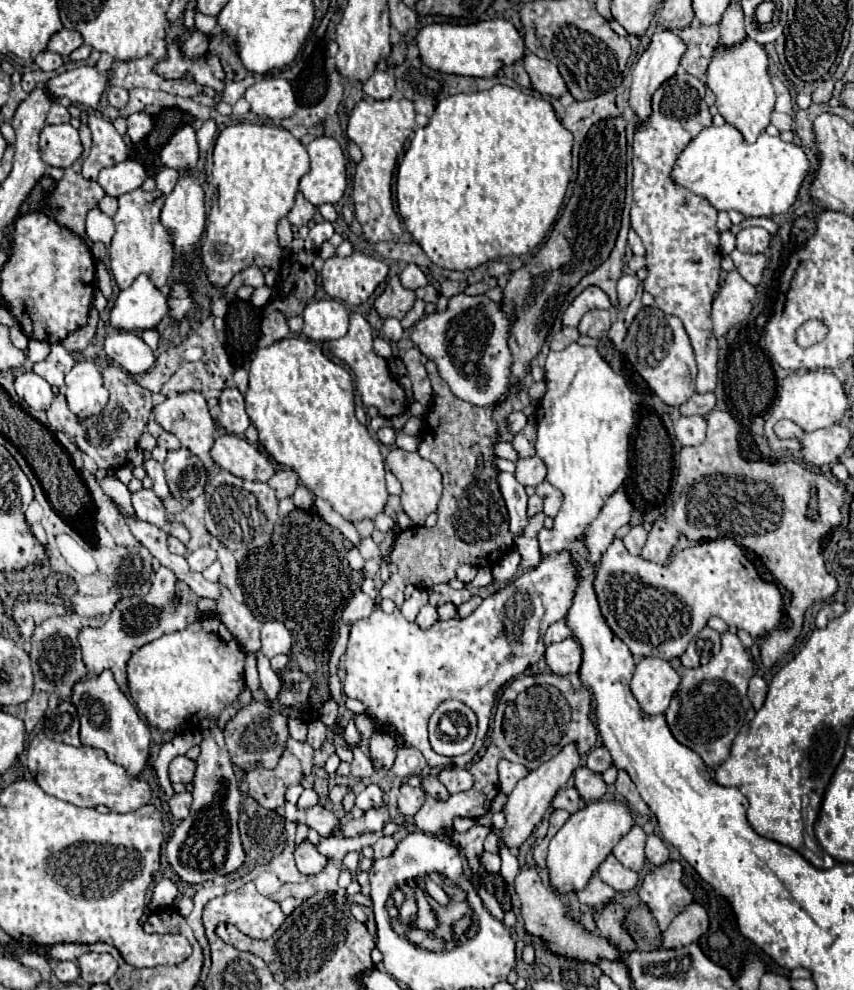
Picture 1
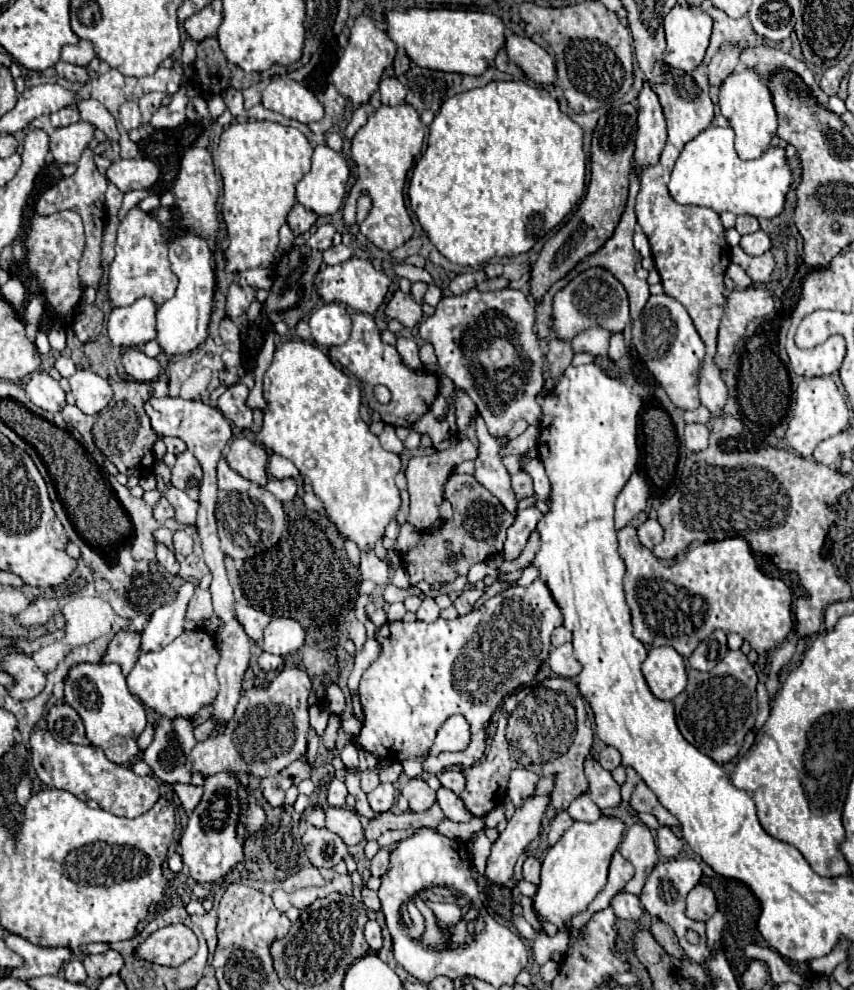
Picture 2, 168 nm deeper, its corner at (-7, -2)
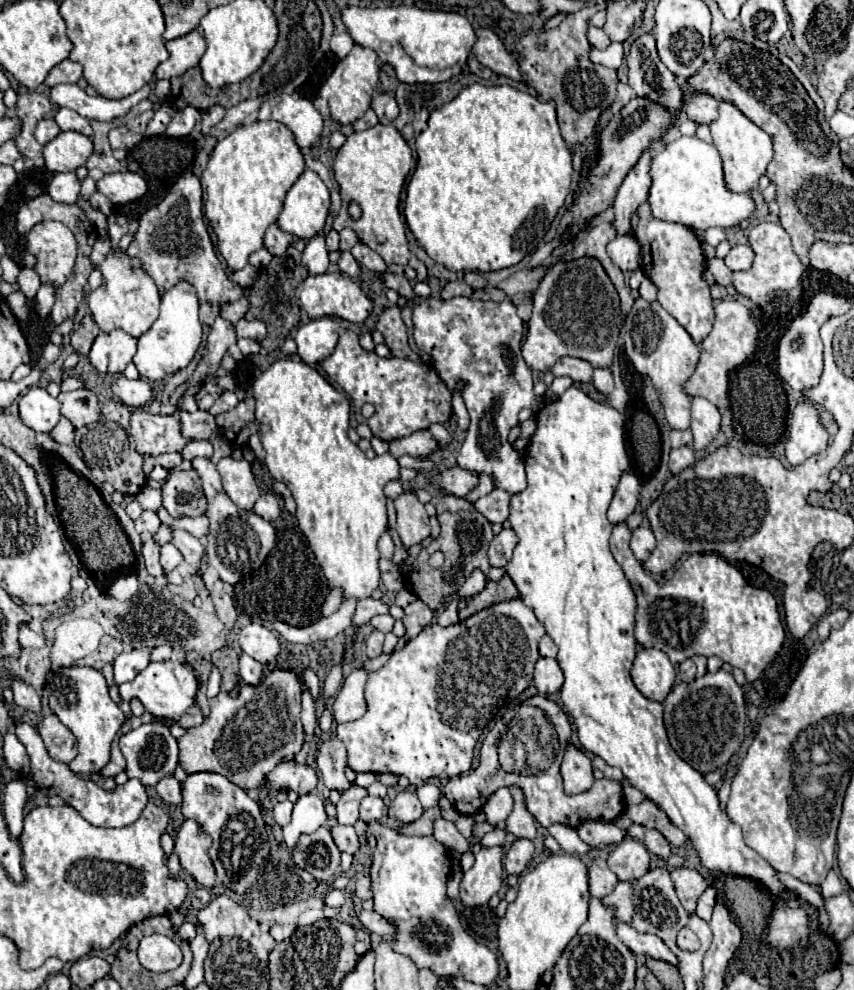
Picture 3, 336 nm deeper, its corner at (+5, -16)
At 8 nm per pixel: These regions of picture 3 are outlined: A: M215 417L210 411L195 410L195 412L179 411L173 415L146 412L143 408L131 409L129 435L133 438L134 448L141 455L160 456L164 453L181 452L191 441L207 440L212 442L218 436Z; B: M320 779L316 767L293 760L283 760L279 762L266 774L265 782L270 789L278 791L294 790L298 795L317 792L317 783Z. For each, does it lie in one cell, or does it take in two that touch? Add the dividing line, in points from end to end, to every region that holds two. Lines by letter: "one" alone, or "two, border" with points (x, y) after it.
A: two, border (177, 415), (180, 432), (190, 441)
B: one

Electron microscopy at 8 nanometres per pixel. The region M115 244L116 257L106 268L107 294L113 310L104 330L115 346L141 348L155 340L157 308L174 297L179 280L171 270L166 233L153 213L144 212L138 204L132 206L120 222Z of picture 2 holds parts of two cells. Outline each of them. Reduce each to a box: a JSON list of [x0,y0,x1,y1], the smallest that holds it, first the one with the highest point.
[[106,204,179,307],[104,296,157,349]]

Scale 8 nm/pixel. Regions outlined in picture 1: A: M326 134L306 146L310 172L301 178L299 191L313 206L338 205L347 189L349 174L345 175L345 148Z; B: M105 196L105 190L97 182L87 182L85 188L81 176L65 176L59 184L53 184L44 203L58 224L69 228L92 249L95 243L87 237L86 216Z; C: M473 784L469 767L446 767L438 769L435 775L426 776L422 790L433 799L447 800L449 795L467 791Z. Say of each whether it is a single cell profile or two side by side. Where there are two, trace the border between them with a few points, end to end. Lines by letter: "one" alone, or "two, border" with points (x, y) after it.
A: one
B: one
C: two, border (435, 775), (434, 777), (450, 794)

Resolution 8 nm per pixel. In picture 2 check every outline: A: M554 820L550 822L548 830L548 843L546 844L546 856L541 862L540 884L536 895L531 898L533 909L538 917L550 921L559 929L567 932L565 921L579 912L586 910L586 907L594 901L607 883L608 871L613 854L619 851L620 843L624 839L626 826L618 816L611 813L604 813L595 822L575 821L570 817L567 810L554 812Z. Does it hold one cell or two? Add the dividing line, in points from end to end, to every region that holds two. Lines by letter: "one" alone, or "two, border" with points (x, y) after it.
A: two, border (574, 820), (553, 845), (546, 846)

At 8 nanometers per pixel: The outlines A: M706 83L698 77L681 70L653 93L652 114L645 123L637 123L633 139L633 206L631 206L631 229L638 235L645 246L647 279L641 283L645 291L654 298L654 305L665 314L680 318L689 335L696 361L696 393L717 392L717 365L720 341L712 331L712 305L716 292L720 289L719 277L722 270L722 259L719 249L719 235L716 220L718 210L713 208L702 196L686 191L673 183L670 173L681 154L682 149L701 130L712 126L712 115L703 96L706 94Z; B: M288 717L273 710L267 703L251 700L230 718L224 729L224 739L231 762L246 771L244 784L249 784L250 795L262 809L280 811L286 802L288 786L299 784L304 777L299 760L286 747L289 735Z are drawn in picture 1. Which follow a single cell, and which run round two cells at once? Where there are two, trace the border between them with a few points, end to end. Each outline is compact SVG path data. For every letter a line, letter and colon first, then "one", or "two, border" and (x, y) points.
A: one
B: two, border (286, 749), (280, 755), (274, 767), (257, 766), (246, 771)

